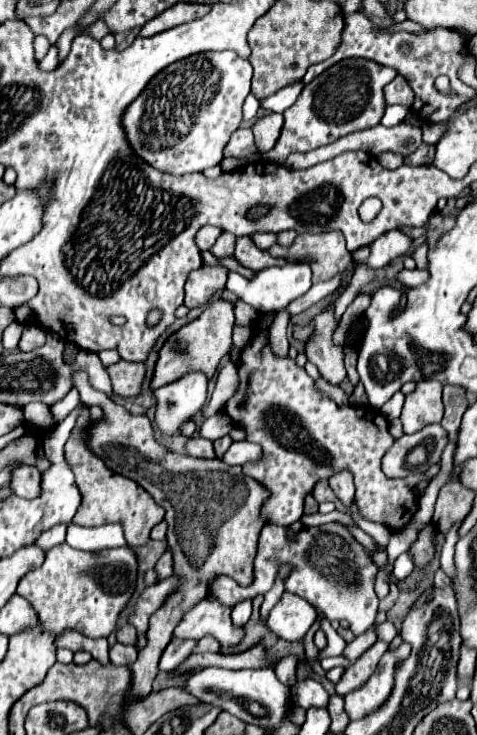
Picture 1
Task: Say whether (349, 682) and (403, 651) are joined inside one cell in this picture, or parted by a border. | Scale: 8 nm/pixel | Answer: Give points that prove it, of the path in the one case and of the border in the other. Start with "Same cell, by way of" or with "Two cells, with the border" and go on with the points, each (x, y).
Two cells, with the border (344, 698), (351, 691), (356, 691), (365, 686), (369, 677), (373, 675), (377, 665), (379, 665), (381, 657), (388, 650)

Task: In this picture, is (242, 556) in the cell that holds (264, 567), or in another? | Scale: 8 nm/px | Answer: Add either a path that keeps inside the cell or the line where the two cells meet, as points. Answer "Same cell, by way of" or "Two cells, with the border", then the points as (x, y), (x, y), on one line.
Two cells, with the border (222, 575), (228, 575), (244, 586), (250, 585), (253, 582), (254, 560), (256, 560), (260, 534)

